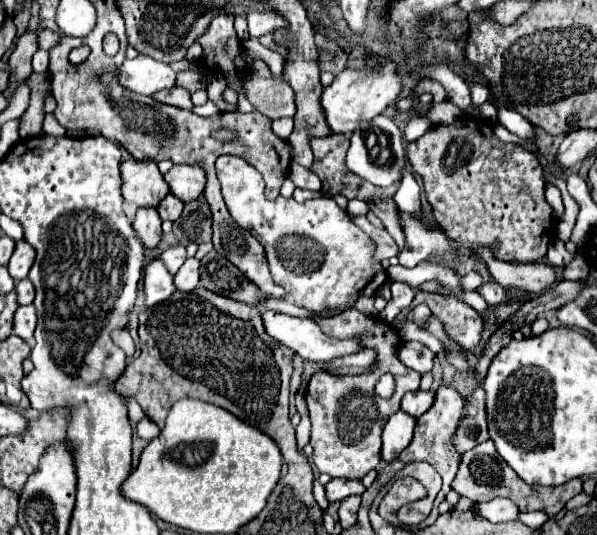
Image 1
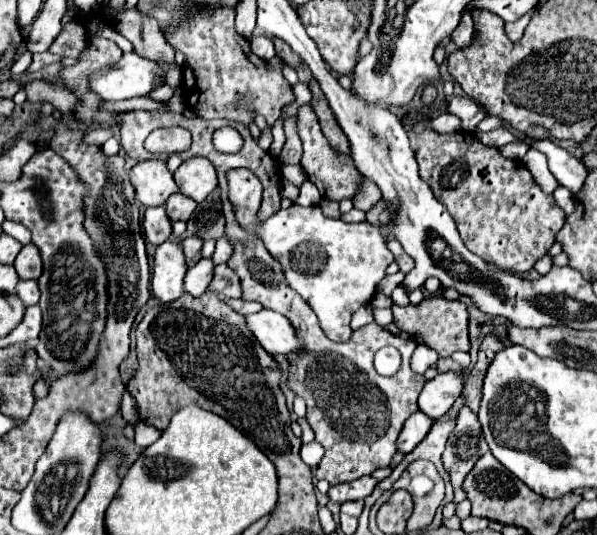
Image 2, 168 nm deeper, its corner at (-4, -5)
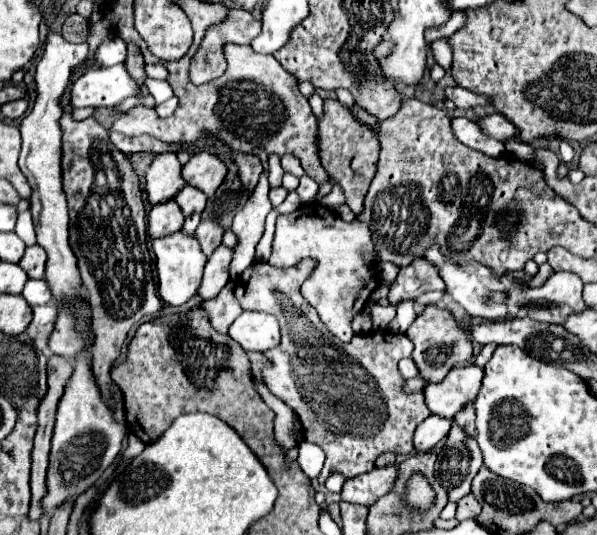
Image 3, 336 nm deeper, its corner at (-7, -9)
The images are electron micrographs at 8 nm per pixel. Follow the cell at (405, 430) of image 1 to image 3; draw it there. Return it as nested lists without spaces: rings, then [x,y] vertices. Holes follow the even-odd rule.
[[[428,416],[414,432],[414,448],[418,452],[430,452],[442,438],[448,436],[452,420],[442,416]]]

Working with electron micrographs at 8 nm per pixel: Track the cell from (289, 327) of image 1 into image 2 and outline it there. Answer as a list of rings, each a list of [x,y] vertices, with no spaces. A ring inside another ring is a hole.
[[[261,310],[257,314],[247,316],[247,324],[269,354],[301,352],[301,344],[295,336],[295,328],[289,318],[273,310]]]

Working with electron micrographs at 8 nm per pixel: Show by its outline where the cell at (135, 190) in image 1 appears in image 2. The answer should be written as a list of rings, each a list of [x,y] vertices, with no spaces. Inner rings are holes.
[[[163,160],[137,162],[129,170],[129,180],[135,188],[135,200],[143,206],[165,206],[167,198],[179,192],[173,174],[167,170]]]

